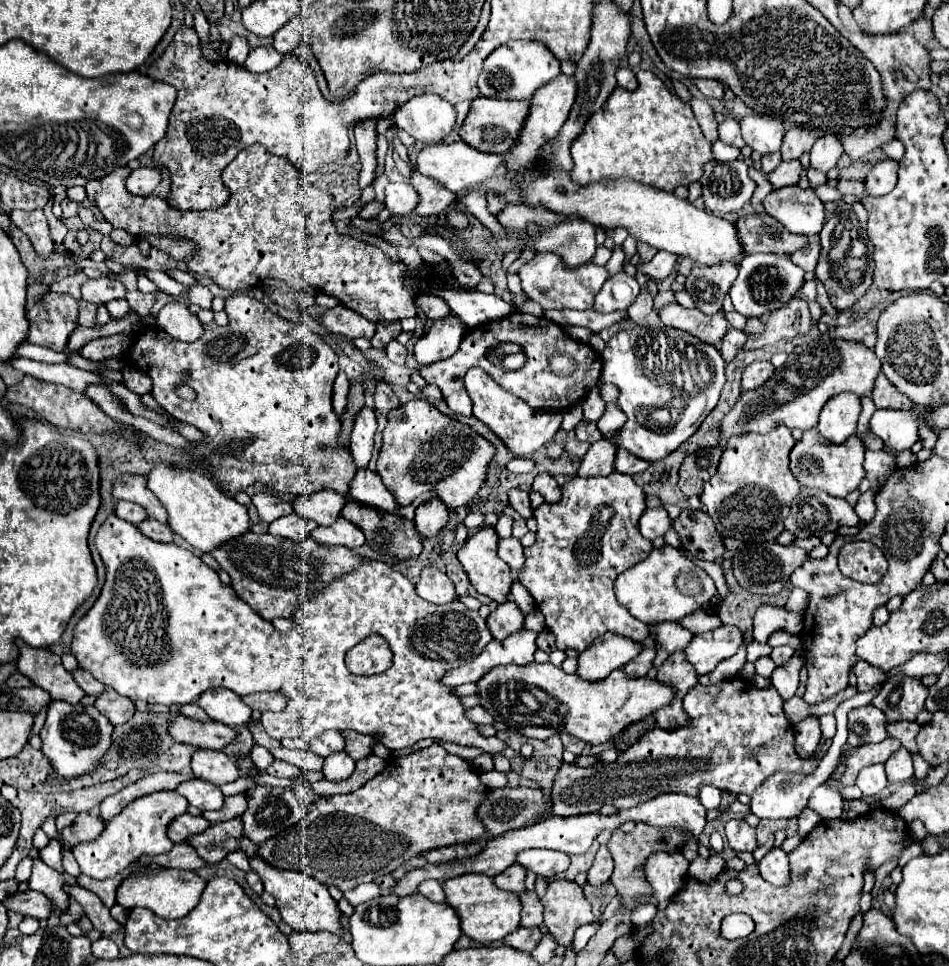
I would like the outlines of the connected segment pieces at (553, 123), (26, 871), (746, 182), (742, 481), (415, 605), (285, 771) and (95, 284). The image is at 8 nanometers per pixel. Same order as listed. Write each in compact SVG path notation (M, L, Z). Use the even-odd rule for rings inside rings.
M559 74L557 78L553 78L549 84L541 86L535 92L535 96L531 100L529 118L519 136L519 142L513 146L511 152L505 154L507 172L515 172L517 168L527 168L527 166L531 166L531 162L535 162L539 148L559 134L561 126L565 124L565 120L569 116L571 106L575 104L575 98L577 98L577 82L575 82L575 76L567 76L567 74Z
M28 856L25 857L17 866L15 879L19 880L19 882L23 882L23 880L29 880L29 877L32 873L33 860Z
M743 160L707 162L703 166L703 178L699 182L703 188L705 208L713 214L739 212L743 204L751 200L757 186L749 178L747 164Z
M777 426L769 434L743 434L727 440L717 474L707 482L701 494L701 504L707 508L707 514L711 516L723 538L731 536L739 538L741 542L773 542L785 530L783 518L787 518L787 510L791 510L791 502L799 494L799 482L795 482L795 476L789 470L789 452L793 444L795 440L787 426Z
M365 560L359 568L347 572L331 586L325 586L323 592L305 600L293 614L295 626L283 634L283 646L289 653L288 667L284 672L291 673L287 682L281 686L285 696L283 712L265 712L261 724L265 732L275 740L285 738L303 738L311 742L323 734L323 730L355 730L365 736L377 736L379 744L389 750L409 748L423 738L433 738L441 742L453 742L459 746L481 748L493 758L497 772L509 772L509 758L503 754L507 748L499 738L485 738L479 732L479 726L467 718L467 708L461 704L461 696L455 694L455 688L443 686L443 674L447 670L459 668L463 662L473 658L463 658L463 604L431 604L417 596L415 586L401 574L395 572L389 564L379 560ZM371 634L379 634L387 640L393 652L393 664L375 676L357 676L347 670L345 654L351 646L363 642Z
M273 760L273 764L267 768L267 774L273 774L273 776L281 776L281 778L293 778L293 776L299 776L299 768L293 768L291 764L287 762L277 762Z
M111 278L87 280L81 286L81 296L85 302L91 304L107 304L111 300L125 298L125 286L119 280L111 280Z

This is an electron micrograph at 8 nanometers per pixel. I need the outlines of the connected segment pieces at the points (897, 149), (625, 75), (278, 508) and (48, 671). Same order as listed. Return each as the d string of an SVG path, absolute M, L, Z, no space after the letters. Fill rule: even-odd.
M893 140L889 144L883 146L883 152L891 158L891 160L901 160L905 156L905 146L901 140Z
M619 68L619 70L617 70L617 84L619 84L623 90L635 90L635 88L637 88L635 72L633 72L631 68Z
M267 492L255 494L255 496L251 498L251 502L253 502L253 506L257 508L259 518L261 518L263 522L267 522L267 524L271 524L271 522L275 522L277 518L287 516L287 514L293 512L293 504L283 502L283 500L279 500L277 496L271 496L271 494L267 494Z
M17 638L15 644L19 648L17 670L35 686L47 690L53 700L67 700L69 704L77 704L85 696L85 692L73 680L71 672L63 668L57 654L45 648L31 648L21 638Z

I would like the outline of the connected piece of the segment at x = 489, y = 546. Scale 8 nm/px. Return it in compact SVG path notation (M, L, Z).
M483 528L467 538L457 556L471 580L471 586L479 594L485 594L501 604L507 602L513 574L511 568L497 556L497 542L497 532L493 528Z

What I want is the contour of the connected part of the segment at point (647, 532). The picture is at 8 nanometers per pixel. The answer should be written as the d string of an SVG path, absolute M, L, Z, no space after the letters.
M647 508L639 520L639 530L647 540L655 540L663 536L671 526L671 518L665 508Z

